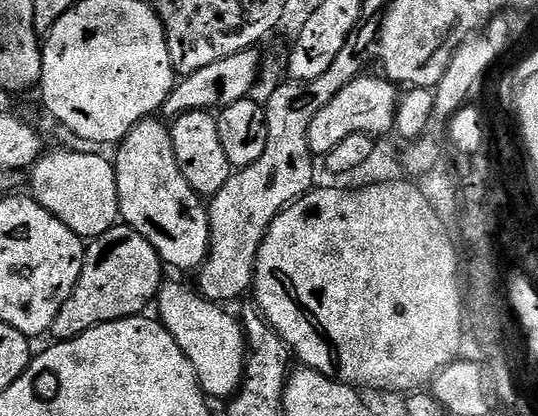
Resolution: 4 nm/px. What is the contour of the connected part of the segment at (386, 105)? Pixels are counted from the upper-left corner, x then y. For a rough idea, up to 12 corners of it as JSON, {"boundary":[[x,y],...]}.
{"boundary":[[380,74],[351,81],[317,114],[323,157],[355,133],[394,130],[399,87]]}

